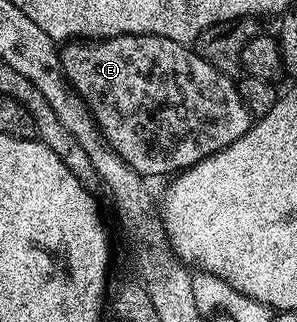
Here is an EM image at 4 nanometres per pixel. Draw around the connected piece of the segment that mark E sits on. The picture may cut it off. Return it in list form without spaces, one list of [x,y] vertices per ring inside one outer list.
[[[161,36],[84,38],[79,42],[65,43],[59,53],[59,58],[65,80],[70,85],[71,91],[78,97],[79,103],[87,109],[92,120],[95,121],[95,127],[98,129],[103,143],[111,148],[126,166],[134,169],[137,176],[141,178],[164,176],[167,172],[179,174],[191,164],[196,164],[197,161],[204,160],[210,154],[225,148],[231,142],[237,141],[242,134],[248,132],[252,123],[252,115],[248,108],[242,104],[240,95],[237,94],[236,84],[229,77],[222,75],[217,68],[210,66],[210,62],[203,60],[191,47],[174,42],[170,38],[162,38]]]

